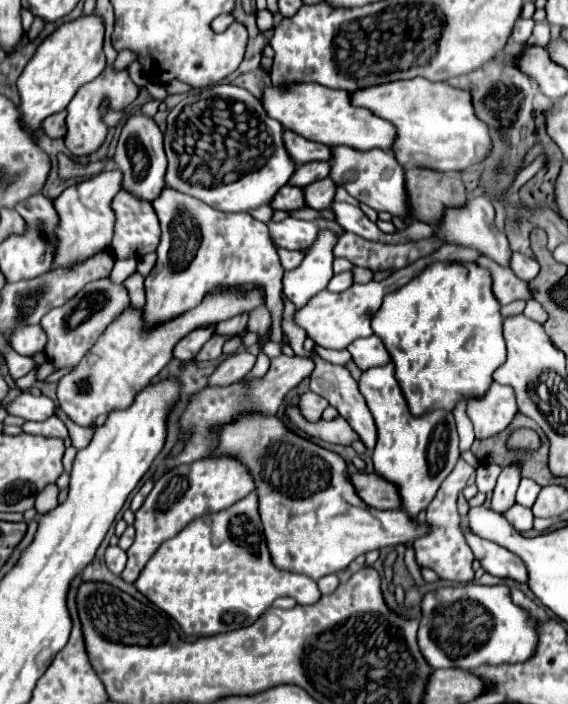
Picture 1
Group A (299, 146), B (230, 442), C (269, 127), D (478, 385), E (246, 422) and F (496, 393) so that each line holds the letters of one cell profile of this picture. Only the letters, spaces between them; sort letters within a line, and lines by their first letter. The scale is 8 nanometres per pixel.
A
B E
C
D
F

